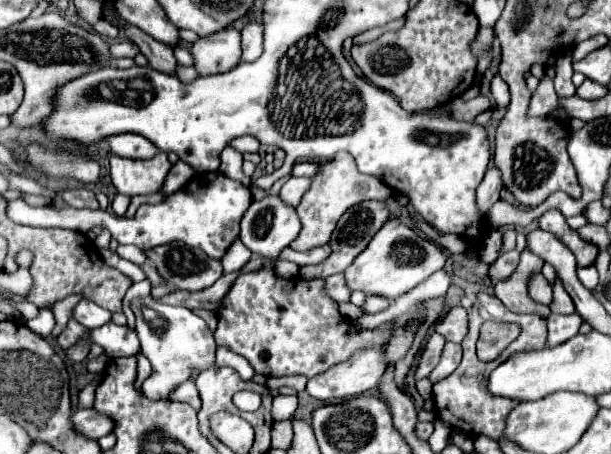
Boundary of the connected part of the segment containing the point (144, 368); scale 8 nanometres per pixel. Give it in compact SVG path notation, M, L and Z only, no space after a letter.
M138 353L138 355L136 355L136 359L138 362L138 366L135 387L137 391L142 395L141 385L144 381L144 377L148 377L148 375L152 373L152 365L150 365L150 361L148 361L148 359L146 359L146 357L142 355L142 353Z

